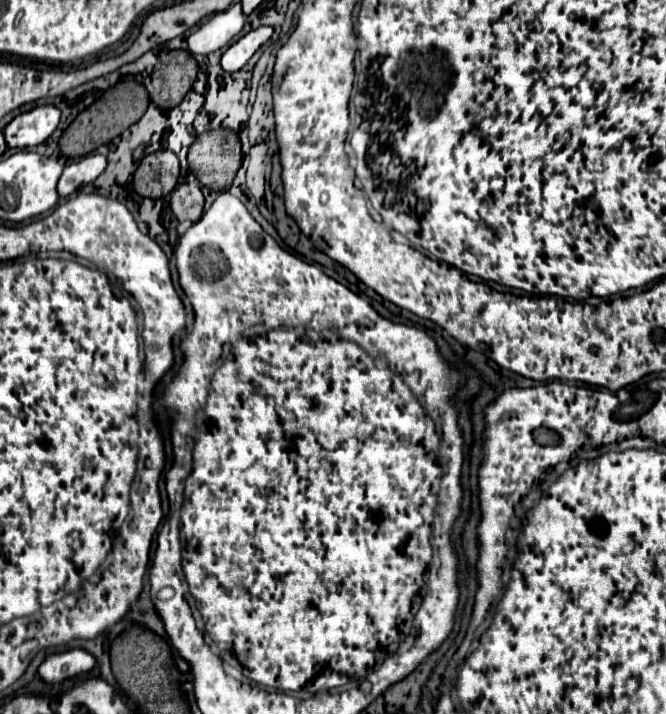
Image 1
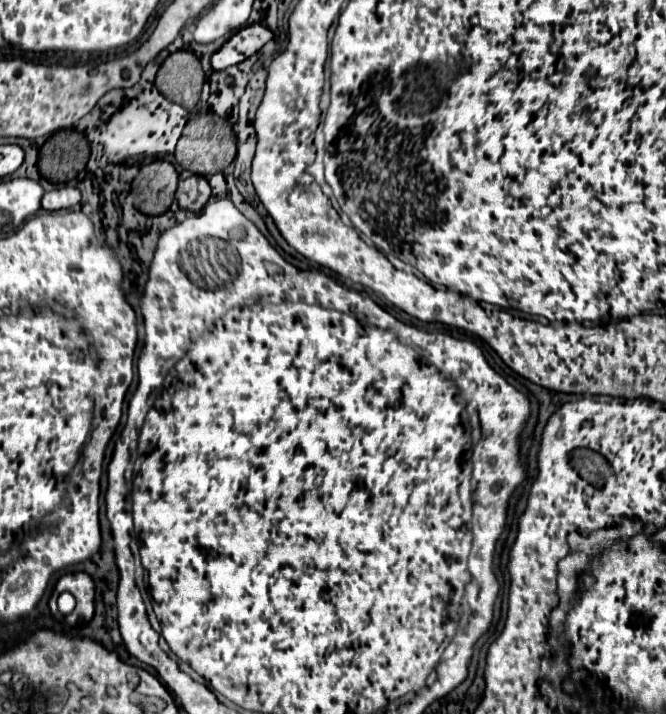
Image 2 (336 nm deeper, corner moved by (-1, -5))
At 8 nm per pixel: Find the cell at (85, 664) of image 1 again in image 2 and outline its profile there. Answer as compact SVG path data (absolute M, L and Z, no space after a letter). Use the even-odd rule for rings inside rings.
M78 572L78 574L66 574L62 576L49 599L49 608L52 616L68 626L78 626L84 622L90 622L94 616L94 584L88 574ZM62 592L70 592L76 598L76 608L70 616L62 618L58 614L57 598Z

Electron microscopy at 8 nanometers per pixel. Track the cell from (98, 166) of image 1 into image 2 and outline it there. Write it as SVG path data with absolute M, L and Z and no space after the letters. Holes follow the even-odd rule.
M60 186L44 194L42 198L42 208L46 210L64 210L72 208L74 204L80 202L80 190L74 186Z

